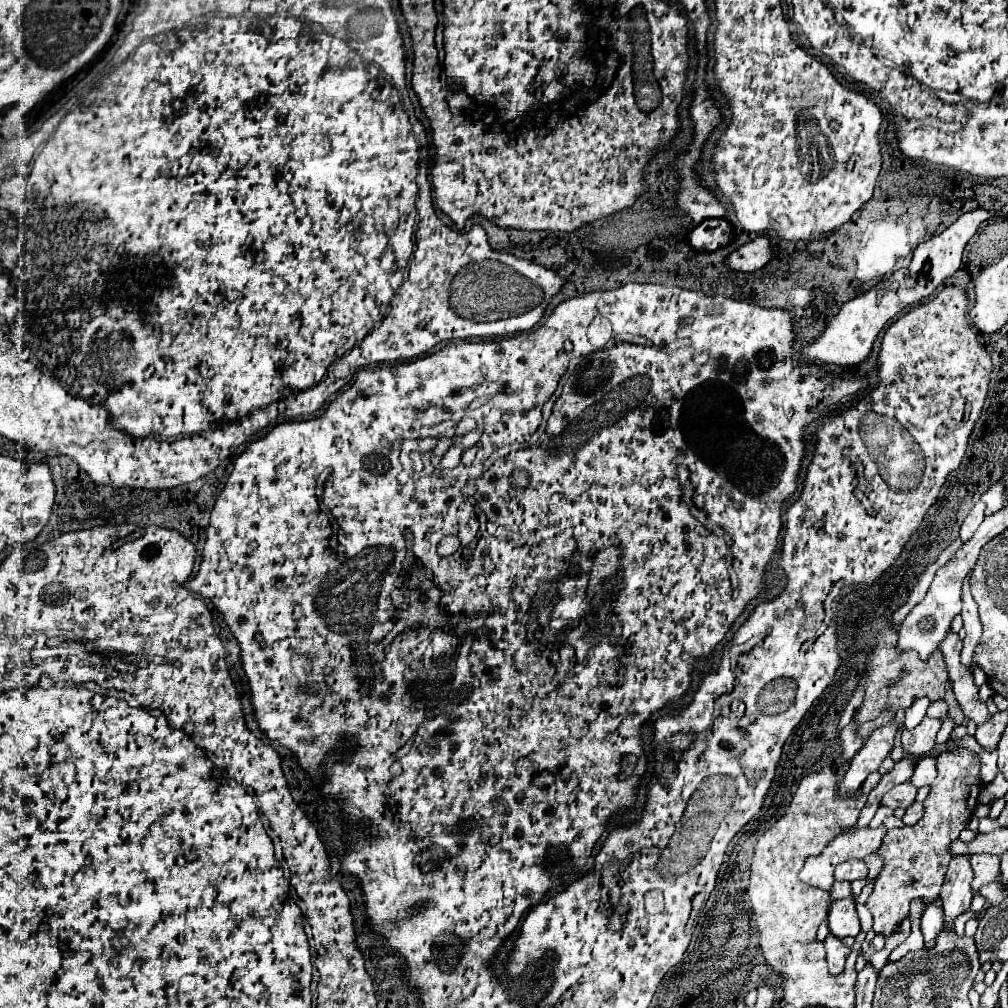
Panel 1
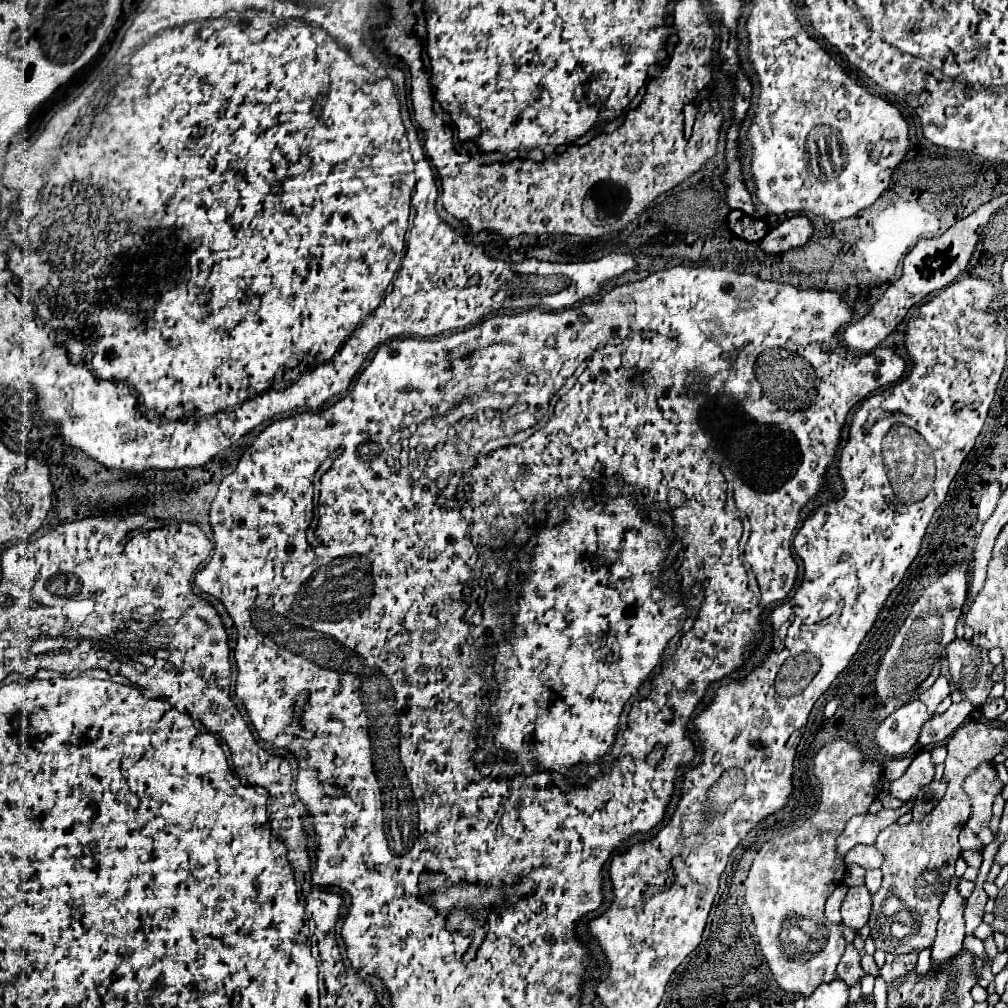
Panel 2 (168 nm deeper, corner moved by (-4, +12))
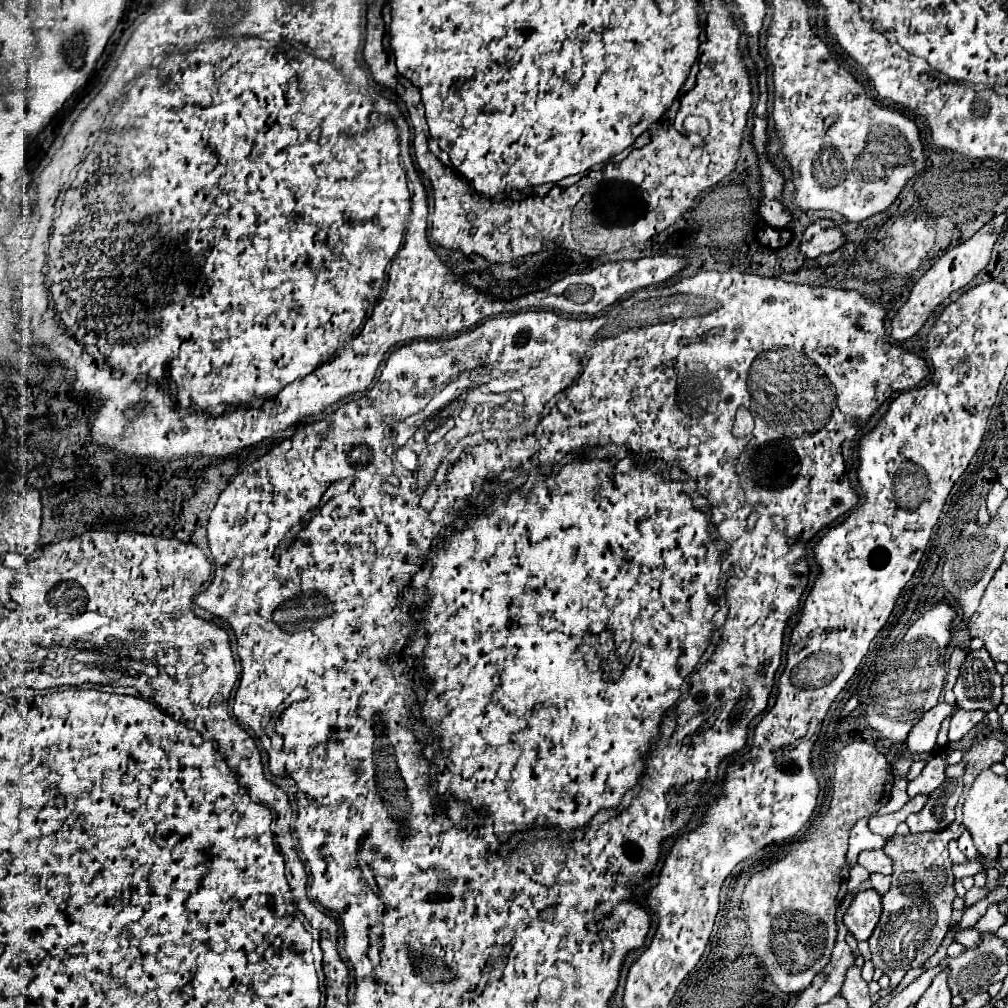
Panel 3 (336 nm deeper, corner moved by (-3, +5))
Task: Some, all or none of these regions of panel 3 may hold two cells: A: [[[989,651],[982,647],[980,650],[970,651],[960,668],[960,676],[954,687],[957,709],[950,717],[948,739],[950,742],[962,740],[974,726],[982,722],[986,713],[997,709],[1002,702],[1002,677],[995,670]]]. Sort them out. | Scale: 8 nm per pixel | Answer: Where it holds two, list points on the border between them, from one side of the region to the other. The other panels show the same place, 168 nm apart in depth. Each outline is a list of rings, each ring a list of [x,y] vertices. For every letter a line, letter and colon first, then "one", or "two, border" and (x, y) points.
A: two, border (958, 708), (967, 710), (981, 709), (986, 712)

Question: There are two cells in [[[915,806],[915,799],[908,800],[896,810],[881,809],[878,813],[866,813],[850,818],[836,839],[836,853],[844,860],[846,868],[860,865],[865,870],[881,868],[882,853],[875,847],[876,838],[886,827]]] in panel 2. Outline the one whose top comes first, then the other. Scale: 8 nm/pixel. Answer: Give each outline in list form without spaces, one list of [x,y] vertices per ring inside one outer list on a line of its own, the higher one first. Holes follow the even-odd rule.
[[[915,799],[908,800],[896,810],[881,809],[878,813],[866,813],[850,818],[844,830],[836,839],[836,853],[839,858],[846,856],[855,845],[875,845],[876,838],[886,827],[896,823],[898,818],[908,813],[915,806]]]
[[[855,845],[846,856],[842,858],[846,868],[851,865],[860,865],[865,870],[881,868],[883,862],[882,853],[878,852],[875,845]]]

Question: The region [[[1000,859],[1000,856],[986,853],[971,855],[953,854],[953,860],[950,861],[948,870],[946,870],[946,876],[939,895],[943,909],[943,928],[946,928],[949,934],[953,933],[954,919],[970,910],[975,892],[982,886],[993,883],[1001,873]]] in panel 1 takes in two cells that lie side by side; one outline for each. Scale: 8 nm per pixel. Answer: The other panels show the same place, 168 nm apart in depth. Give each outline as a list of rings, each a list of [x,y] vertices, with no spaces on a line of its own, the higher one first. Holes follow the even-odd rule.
[[[986,853],[971,854],[970,866],[973,872],[971,886],[973,892],[977,892],[982,886],[993,883],[1001,873],[1001,857]]]
[[[955,855],[950,861],[946,876],[940,890],[939,900],[943,909],[943,928],[953,933],[954,922],[959,915],[970,910],[973,896],[971,882],[970,855]]]

